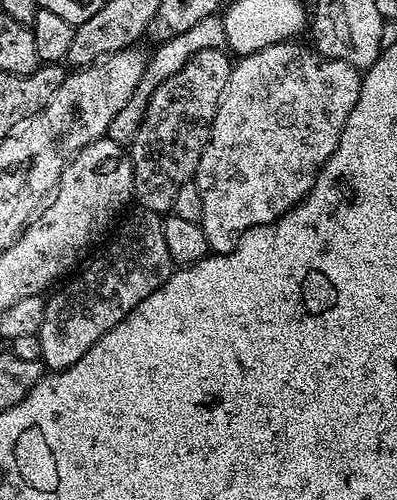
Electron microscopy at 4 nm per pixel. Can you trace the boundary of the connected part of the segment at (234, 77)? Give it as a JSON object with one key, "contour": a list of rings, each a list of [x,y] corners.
{"contour":[[[290,40],[271,44],[254,54],[238,57],[232,63],[227,76],[227,88],[223,88],[223,96],[219,100],[219,108],[215,112],[213,127],[209,130],[209,142],[199,160],[199,168],[195,175],[199,196],[203,196],[203,216],[200,224],[209,241],[210,251],[214,254],[229,254],[233,250],[233,245],[237,243],[238,237],[245,231],[263,224],[271,224],[276,218],[283,217],[290,208],[298,206],[307,197],[317,182],[319,172],[325,167],[327,160],[339,144],[339,136],[347,124],[347,116],[351,116],[351,108],[355,108],[355,100],[359,100],[362,71],[343,60],[331,60],[323,57],[320,52],[313,49],[312,45],[300,46],[299,43],[300,41]]]}

